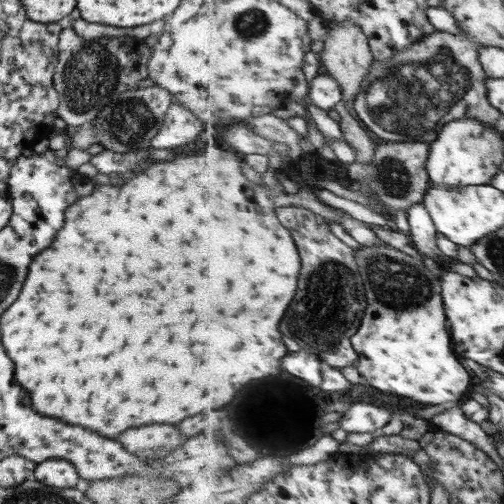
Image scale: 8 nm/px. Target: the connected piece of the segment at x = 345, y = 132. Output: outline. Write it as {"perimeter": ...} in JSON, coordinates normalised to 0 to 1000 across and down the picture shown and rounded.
{"perimeter":[[[677,198],[665,214],[661,214],[673,228],[671,248],[677,260],[679,276],[688,278],[688,284],[704,298],[708,313],[704,321],[716,323],[716,327],[730,327],[742,310],[746,286],[726,270],[724,258],[720,258],[712,244],[704,240],[688,222],[683,206],[687,200]]]}

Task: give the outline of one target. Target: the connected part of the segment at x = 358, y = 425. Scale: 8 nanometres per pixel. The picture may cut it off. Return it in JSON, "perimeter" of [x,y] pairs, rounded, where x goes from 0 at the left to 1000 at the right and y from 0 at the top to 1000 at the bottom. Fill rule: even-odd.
{"perimeter":[[[724,798],[698,800],[681,819],[673,849],[687,857],[734,857],[742,863],[778,829],[772,810]]]}

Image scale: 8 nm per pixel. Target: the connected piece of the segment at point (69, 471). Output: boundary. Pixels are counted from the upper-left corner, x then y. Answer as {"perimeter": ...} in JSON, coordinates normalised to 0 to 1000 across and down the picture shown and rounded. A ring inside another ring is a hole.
{"perimeter":[[[93,911],[71,919],[62,948],[89,964],[145,968],[157,944],[139,917],[125,911]]]}

